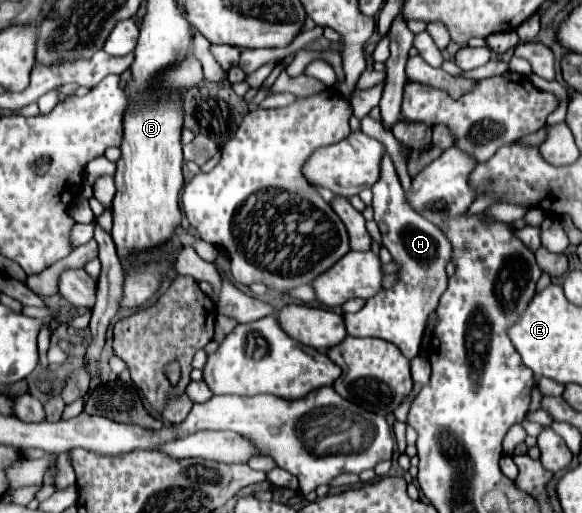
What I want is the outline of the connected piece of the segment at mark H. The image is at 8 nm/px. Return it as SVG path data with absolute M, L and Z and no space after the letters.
M387 153L381 159L381 181L377 181L377 185L373 185L373 209L375 209L375 221L381 227L383 245L389 249L393 261L397 265L401 265L401 283L395 283L391 289L381 291L379 295L371 297L361 311L343 313L345 327L347 327L347 333L353 335L353 337L379 337L379 339L391 341L401 349L401 353L407 359L413 359L419 353L419 343L421 343L421 337L423 337L423 331L425 331L425 325L427 325L427 317L429 317L431 311L437 309L439 297L447 289L447 279L449 277L447 277L445 267L451 261L451 245L449 245L449 239L445 237L445 233L441 233L439 227L425 221L419 213L415 213L405 203L405 191L399 183L393 161Z

